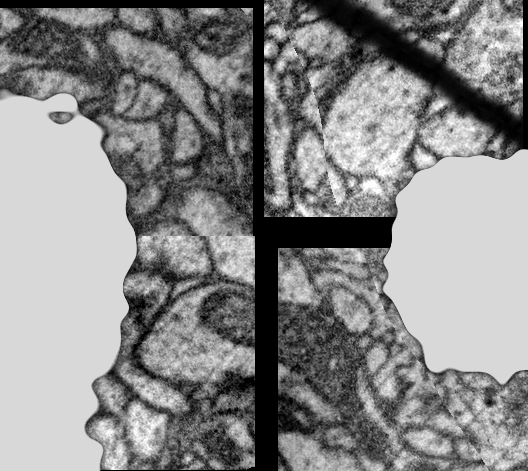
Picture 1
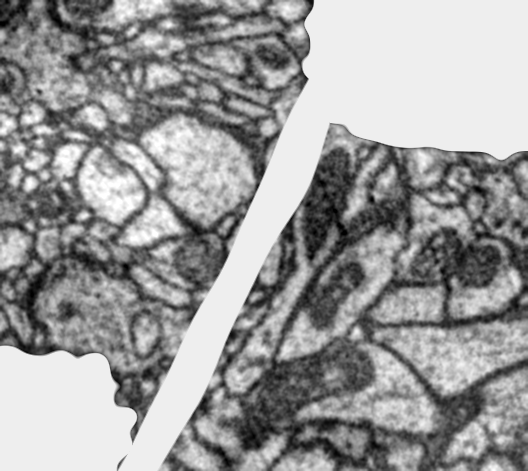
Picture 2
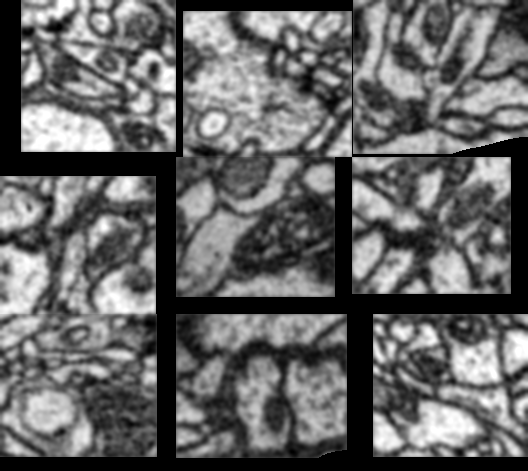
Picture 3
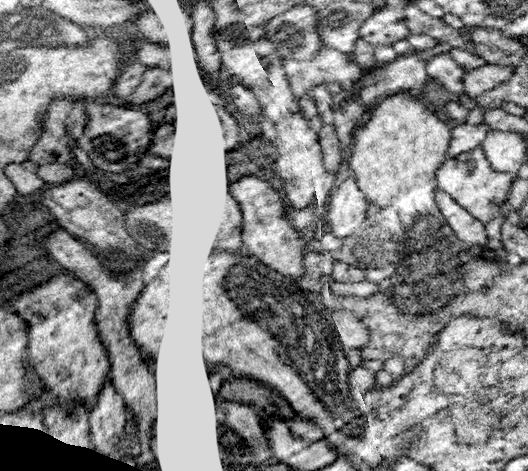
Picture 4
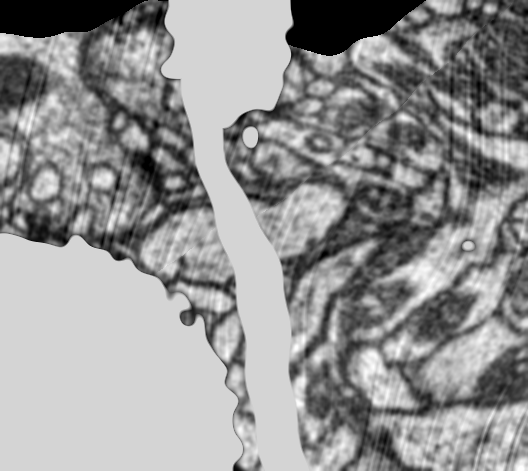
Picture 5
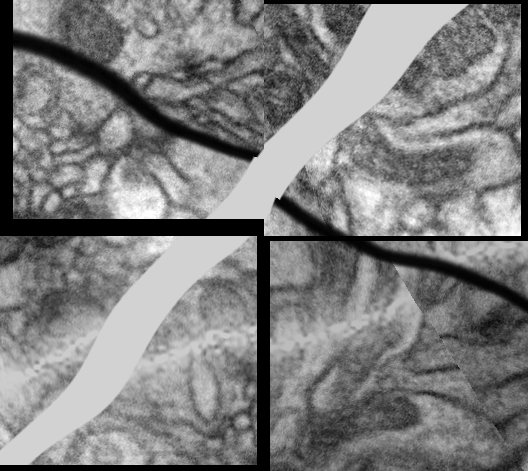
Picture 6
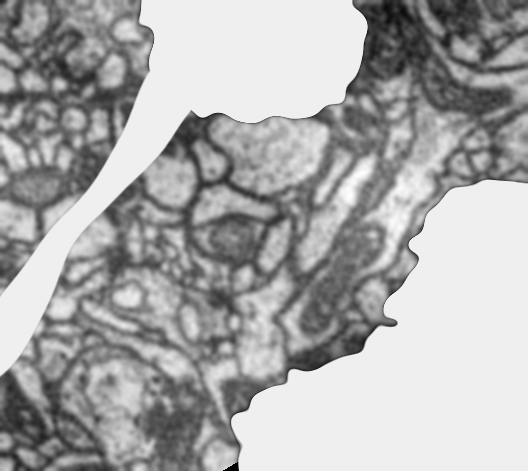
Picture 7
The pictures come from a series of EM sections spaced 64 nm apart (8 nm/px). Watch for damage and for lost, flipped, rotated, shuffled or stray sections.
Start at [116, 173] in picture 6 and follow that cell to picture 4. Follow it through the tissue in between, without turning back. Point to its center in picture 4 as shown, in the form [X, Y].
[469, 181]

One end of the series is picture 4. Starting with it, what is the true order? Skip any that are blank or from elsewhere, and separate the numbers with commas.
4, 1, 2, 6, 7, 5, 3

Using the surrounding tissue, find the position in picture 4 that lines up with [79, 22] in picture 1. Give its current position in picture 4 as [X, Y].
[74, 15]

